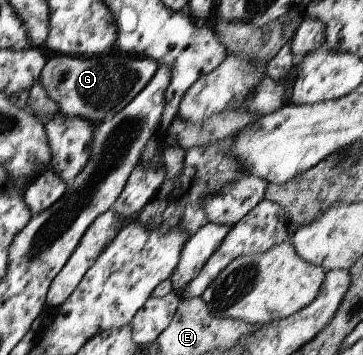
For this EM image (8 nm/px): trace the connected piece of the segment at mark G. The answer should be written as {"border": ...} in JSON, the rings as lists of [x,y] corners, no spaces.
{"border":[[[104,53],[96,57],[73,57],[52,54],[52,59],[44,65],[40,83],[48,97],[64,115],[81,117],[96,125],[114,117],[131,103],[150,83],[159,71],[159,62],[150,57],[134,57],[132,53]]]}

